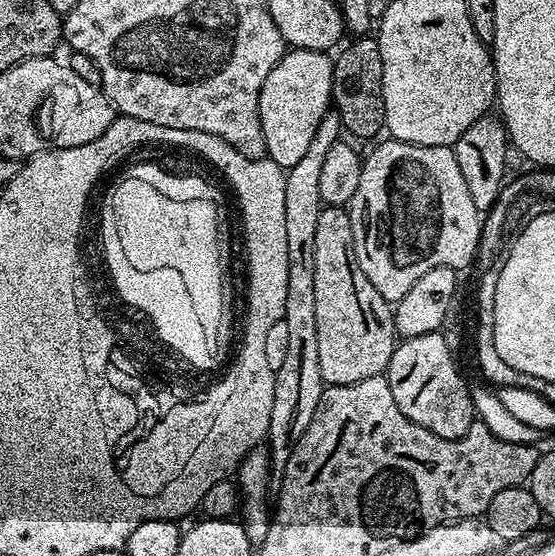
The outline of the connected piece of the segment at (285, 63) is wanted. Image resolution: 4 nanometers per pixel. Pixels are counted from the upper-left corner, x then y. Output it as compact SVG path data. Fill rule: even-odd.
M289 48L282 60L266 75L260 92L260 122L266 139L264 152L274 163L287 171L306 155L318 123L332 105L332 62L327 52L319 49Z

